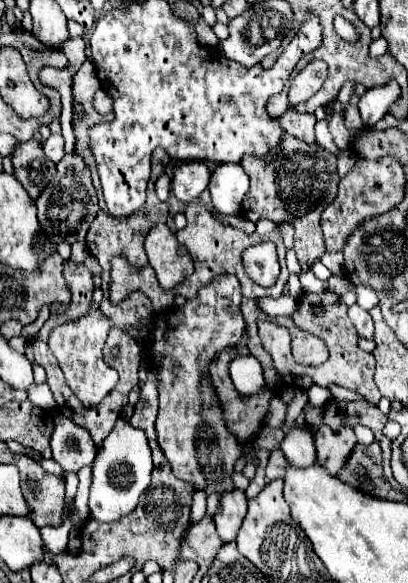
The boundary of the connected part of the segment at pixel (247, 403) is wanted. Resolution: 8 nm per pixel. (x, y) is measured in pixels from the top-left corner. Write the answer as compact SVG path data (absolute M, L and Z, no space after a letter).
M247 347L225 348L217 353L217 358L214 363L210 364L208 368L208 376L210 376L210 382L212 382L212 388L214 392L218 392L218 400L222 404L222 410L224 410L224 420L226 420L226 428L230 430L230 434L234 434L234 438L240 442L240 444L246 444L248 440L254 438L254 432L258 432L258 428L264 426L264 416L266 416L266 410L268 410L268 402L272 398L272 390L264 388L260 394L254 394L254 396L248 396L248 398L240 398L232 380L230 380L229 363L235 358L235 355L249 355Z

